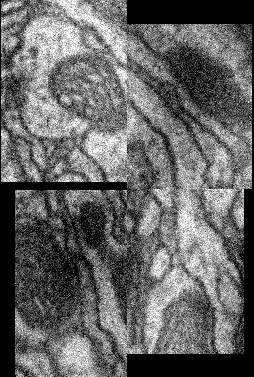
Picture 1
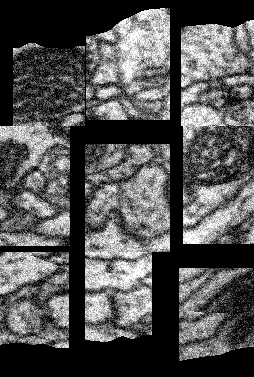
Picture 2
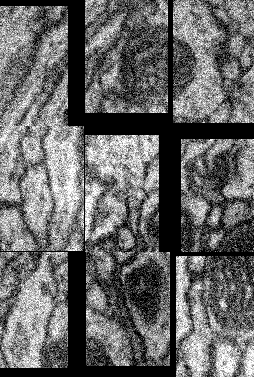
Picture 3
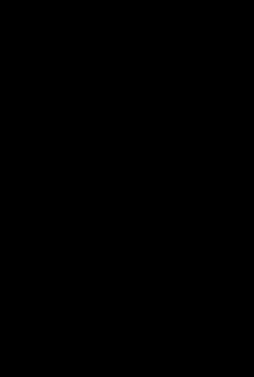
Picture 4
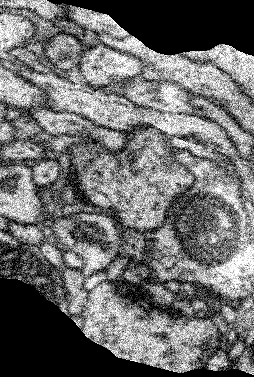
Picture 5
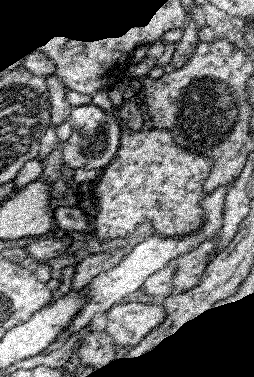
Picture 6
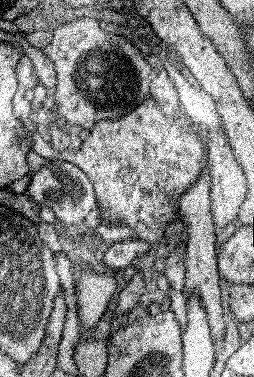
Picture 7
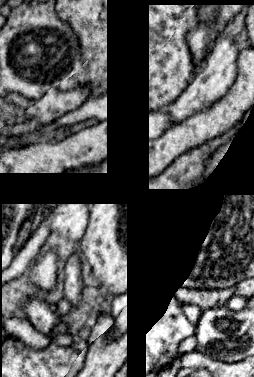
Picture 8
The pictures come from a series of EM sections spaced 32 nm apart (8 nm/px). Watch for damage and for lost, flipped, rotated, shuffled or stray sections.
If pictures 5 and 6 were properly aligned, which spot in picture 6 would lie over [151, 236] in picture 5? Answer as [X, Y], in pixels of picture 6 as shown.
[150, 124]

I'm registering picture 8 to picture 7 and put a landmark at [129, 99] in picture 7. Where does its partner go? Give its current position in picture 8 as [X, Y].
[72, 49]

